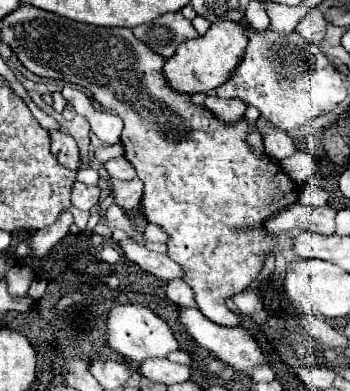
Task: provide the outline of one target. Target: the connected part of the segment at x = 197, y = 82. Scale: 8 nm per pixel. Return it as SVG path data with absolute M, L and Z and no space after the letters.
M215 22L211 24L205 36L195 40L187 40L179 46L173 58L167 58L163 64L163 76L167 86L179 94L197 94L219 88L231 76L237 62L243 58L243 50L247 48L247 36L243 24L237 22Z

